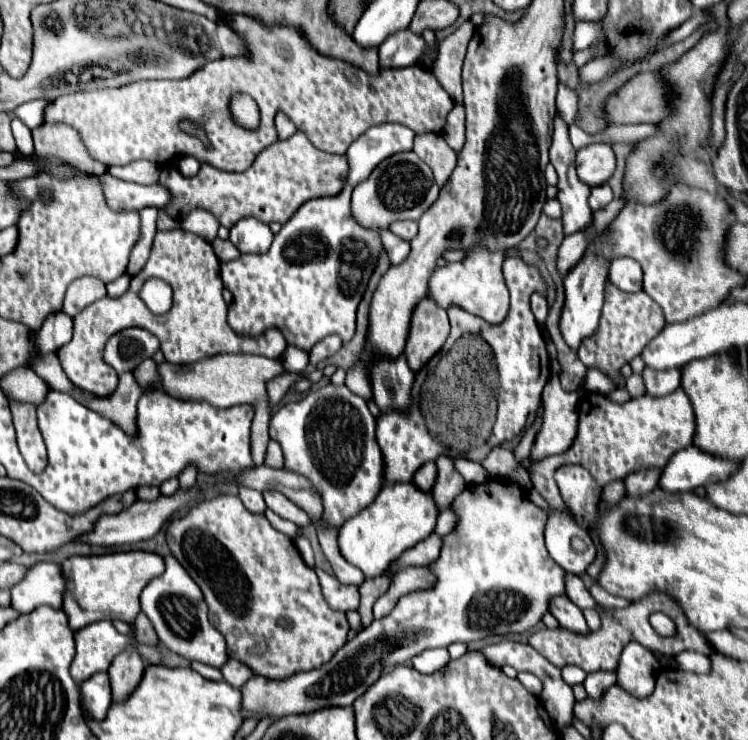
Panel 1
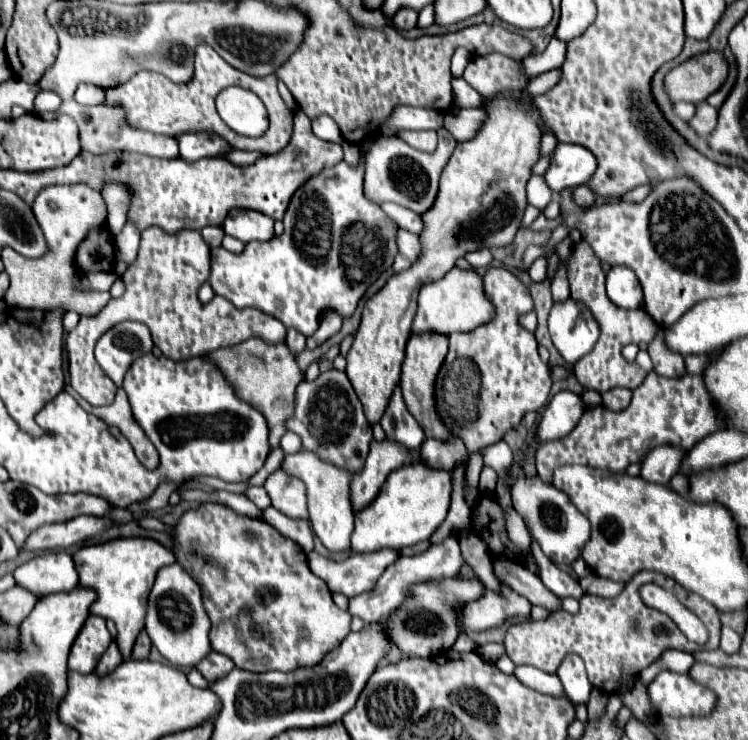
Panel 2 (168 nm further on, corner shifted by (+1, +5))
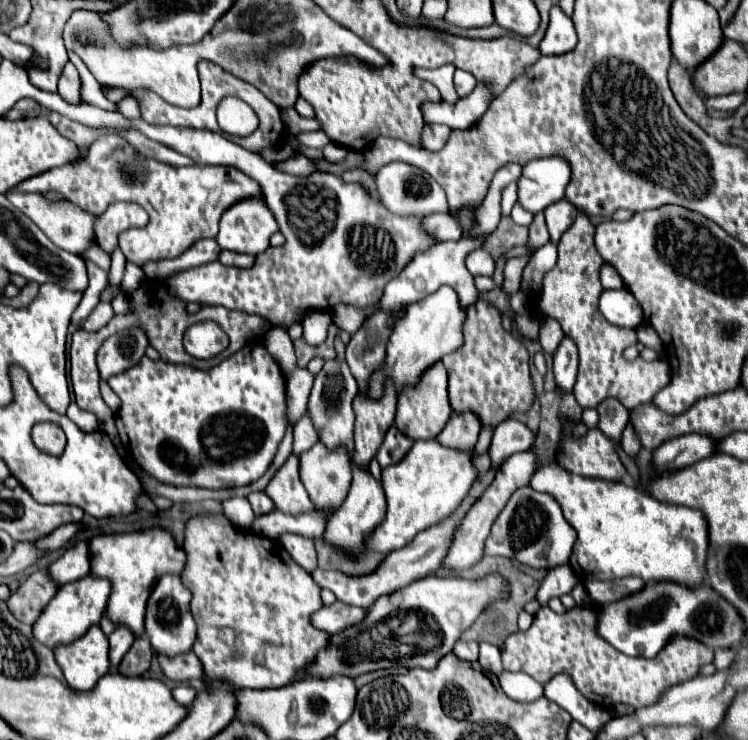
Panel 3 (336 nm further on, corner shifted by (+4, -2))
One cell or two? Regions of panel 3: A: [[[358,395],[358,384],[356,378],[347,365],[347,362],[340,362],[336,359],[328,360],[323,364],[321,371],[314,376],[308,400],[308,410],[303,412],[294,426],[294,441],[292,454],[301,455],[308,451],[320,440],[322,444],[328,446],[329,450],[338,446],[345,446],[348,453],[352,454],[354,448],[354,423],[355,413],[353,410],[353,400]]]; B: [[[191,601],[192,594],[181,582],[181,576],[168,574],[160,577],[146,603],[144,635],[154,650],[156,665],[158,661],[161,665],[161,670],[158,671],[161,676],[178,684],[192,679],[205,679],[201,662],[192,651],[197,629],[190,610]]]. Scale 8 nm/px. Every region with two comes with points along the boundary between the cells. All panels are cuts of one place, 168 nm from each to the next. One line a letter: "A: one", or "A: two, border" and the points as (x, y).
A: two, border (308, 409), (311, 422), (317, 431), (318, 439)
B: two, border (191, 651), (181, 652), (175, 656), (154, 652)

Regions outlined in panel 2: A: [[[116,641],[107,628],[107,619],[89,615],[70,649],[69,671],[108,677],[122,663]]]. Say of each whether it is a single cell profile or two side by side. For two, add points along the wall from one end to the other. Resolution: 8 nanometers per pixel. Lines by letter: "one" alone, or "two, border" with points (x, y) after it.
A: two, border (113, 639), (97, 661), (93, 669), (94, 672)

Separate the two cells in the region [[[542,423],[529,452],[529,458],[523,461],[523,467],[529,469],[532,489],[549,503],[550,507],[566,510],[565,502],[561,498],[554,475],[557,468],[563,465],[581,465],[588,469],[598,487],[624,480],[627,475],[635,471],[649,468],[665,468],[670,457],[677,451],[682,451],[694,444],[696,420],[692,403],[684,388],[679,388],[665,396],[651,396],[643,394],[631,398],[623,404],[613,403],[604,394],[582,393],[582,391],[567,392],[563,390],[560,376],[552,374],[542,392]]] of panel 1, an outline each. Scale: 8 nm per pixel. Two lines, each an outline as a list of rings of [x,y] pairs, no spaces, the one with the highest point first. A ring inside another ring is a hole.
[[[552,374],[542,392],[542,423],[529,452],[530,465],[549,458],[551,455],[561,454],[568,451],[572,446],[578,432],[578,402],[582,398],[582,391],[567,392],[563,390],[560,376]]]
[[[684,388],[665,396],[643,394],[623,404],[613,403],[604,394],[583,393],[578,402],[578,432],[568,451],[551,455],[530,465],[528,459],[523,467],[529,469],[532,489],[549,503],[550,507],[566,510],[554,475],[563,465],[581,465],[588,469],[598,487],[624,480],[635,471],[649,468],[665,468],[670,457],[694,444],[696,420],[692,403]]]

